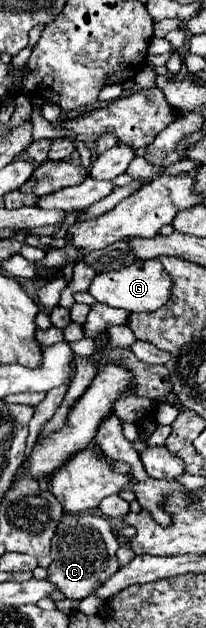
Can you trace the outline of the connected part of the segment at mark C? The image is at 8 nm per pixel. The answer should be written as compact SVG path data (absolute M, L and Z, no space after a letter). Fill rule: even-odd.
M63 515L59 527L51 539L51 559L53 563L47 567L47 581L55 583L59 591L67 599L85 599L93 589L97 589L107 577L111 577L119 569L119 561L115 557L119 543L109 523L101 515Z

